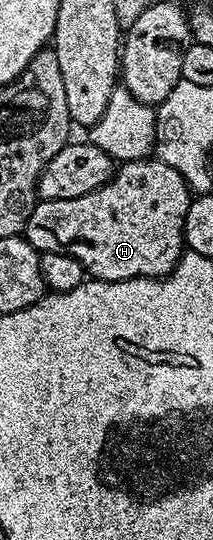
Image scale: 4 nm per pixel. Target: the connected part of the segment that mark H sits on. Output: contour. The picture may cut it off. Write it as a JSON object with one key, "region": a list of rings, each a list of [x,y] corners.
{"region":[[[157,158],[129,160],[118,165],[111,180],[99,189],[65,201],[40,199],[29,214],[25,238],[35,251],[69,254],[81,262],[84,273],[96,280],[135,280],[138,276],[170,276],[185,251],[183,231],[193,193],[185,178]]]}

